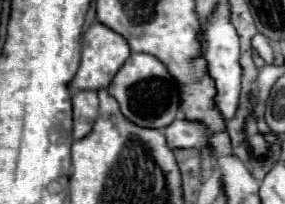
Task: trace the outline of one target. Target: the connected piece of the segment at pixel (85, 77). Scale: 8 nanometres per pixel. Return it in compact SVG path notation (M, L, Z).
M94 23L82 39L80 69L70 87L100 89L108 87L112 77L130 57L128 41L102 23Z

